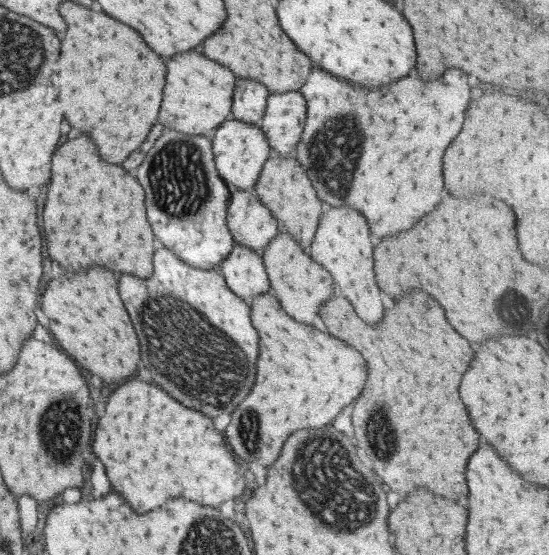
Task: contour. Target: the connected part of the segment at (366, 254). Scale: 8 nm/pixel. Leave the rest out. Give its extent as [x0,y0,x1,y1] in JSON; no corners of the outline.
[311,208,383,324]

